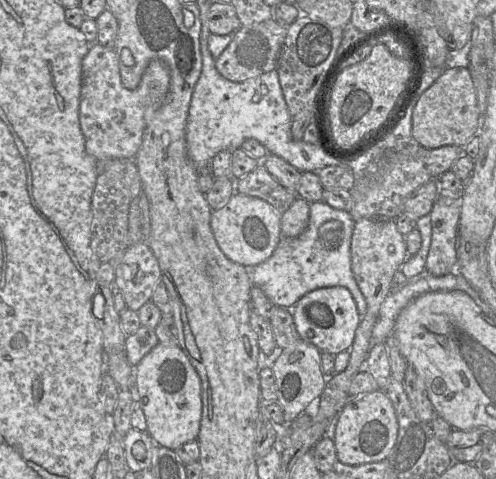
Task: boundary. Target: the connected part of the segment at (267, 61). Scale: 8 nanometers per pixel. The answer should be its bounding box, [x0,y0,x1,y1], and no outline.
[215,19,288,82]

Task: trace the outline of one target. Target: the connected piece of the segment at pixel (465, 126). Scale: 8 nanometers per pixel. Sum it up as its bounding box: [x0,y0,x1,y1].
[412,66,479,149]

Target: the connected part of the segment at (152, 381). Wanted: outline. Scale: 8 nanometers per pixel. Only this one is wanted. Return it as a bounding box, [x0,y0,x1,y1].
[135,343,203,450]

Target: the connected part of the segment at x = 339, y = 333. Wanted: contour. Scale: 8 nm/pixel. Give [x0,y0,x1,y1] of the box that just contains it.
[291,286,362,355]

